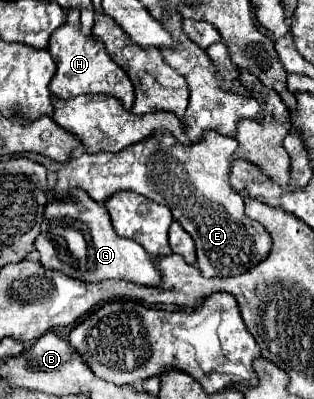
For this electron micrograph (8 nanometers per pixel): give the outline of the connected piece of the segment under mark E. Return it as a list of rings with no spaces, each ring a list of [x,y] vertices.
[[[168,132],[154,134],[120,152],[84,152],[70,158],[56,172],[56,184],[46,192],[46,198],[70,198],[76,188],[84,190],[96,202],[106,202],[112,194],[122,190],[142,194],[156,204],[168,206],[172,216],[194,238],[202,276],[236,276],[260,264],[272,250],[270,234],[244,214],[244,196],[230,184],[230,170],[236,152],[236,138],[220,136],[218,132],[208,132],[192,146],[174,144],[174,136]]]

